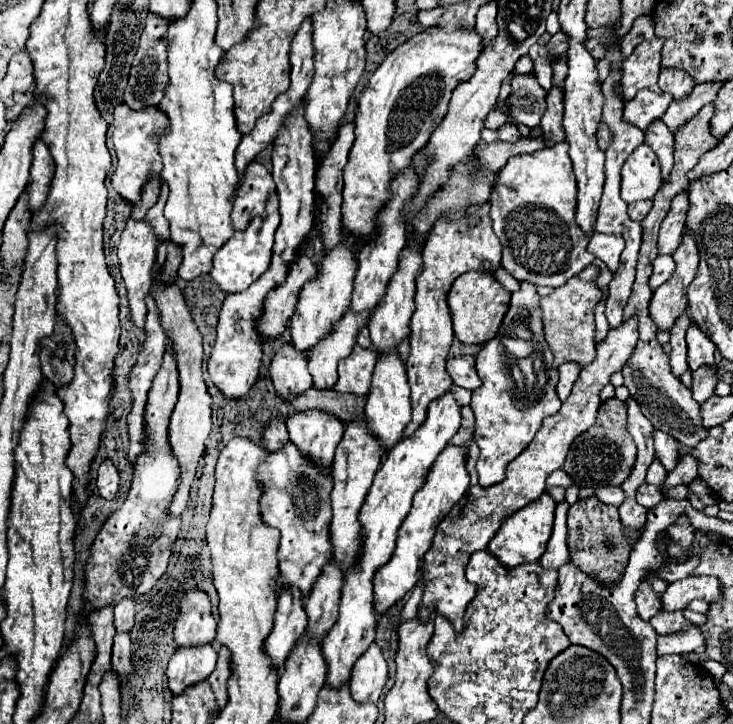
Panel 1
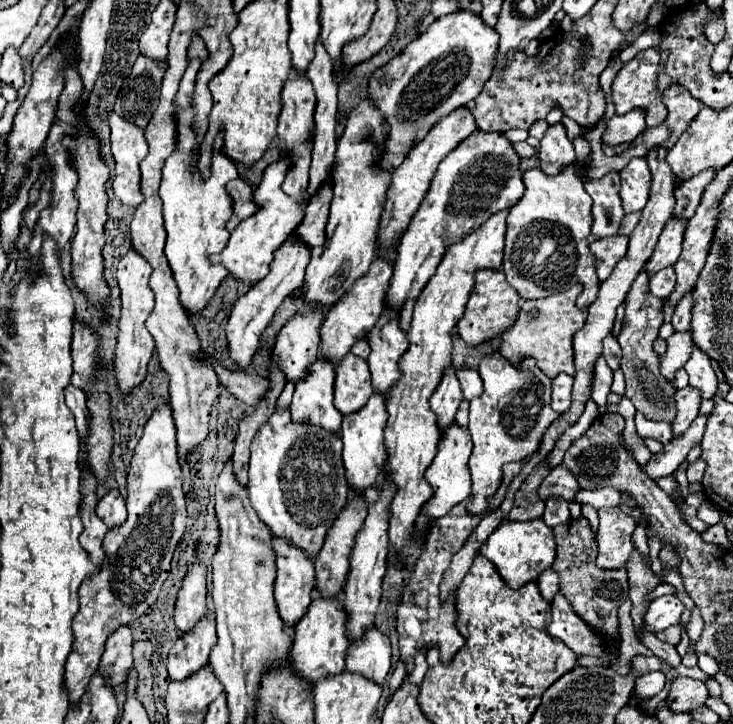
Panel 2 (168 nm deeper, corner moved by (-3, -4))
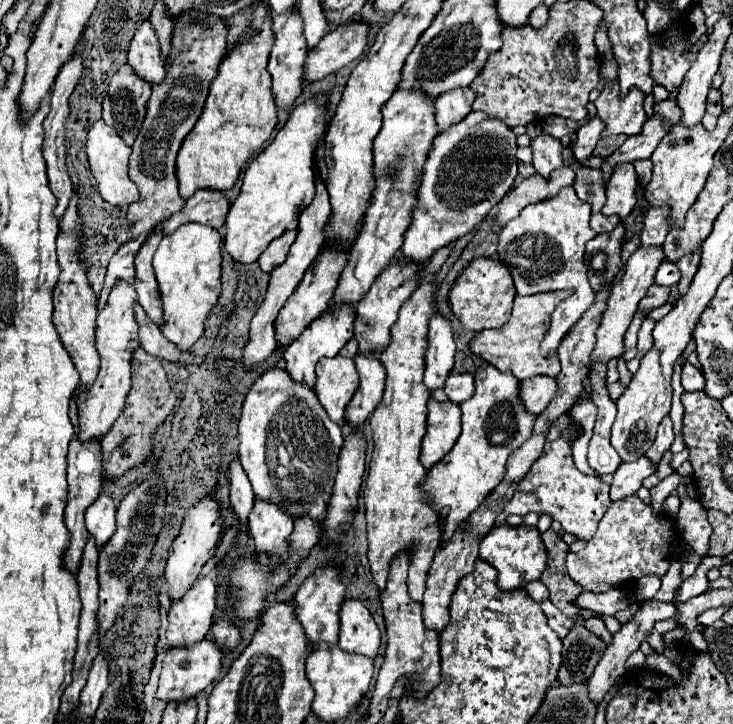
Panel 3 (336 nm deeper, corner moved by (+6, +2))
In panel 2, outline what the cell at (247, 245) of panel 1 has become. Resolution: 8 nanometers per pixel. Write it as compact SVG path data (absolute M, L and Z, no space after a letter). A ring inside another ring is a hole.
M280 158L280 160L272 162L270 166L266 166L262 182L254 190L254 204L258 206L258 210L250 218L242 220L230 232L230 240L220 254L220 260L228 268L228 272L240 280L246 280L246 282L262 280L270 270L270 262L274 260L274 252L300 226L300 222L304 218L304 210L308 206L308 200L292 198L292 196L284 194L282 182L284 182L286 174L288 174L288 158Z

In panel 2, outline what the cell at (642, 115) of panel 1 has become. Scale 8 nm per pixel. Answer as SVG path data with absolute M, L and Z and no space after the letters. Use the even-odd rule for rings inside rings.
M632 110L624 116L612 116L602 134L602 144L618 146L624 142L632 142L638 134L642 134L644 128L646 126L644 126L642 110Z

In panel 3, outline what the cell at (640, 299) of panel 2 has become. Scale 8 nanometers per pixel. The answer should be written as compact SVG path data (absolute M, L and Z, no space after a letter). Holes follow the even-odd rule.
M653 284L653 286L649 288L647 296L639 302L637 312L651 312L651 310L663 306L663 304L667 302L667 298L669 298L669 288L663 288L663 286Z

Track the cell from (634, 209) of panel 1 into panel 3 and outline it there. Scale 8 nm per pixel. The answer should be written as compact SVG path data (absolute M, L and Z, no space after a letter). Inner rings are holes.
M599 214L599 216L591 216L591 228L599 234L599 232L611 232L615 230L615 226L621 222L619 216L605 216L605 214Z

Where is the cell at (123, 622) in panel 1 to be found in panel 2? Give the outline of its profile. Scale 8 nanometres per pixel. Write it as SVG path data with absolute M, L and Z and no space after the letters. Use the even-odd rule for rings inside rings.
M120 626L106 642L102 662L98 672L104 676L108 686L126 684L128 672L132 668L132 632L128 626Z

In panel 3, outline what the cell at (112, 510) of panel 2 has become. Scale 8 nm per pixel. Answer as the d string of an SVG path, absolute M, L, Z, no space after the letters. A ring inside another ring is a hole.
M105 492L87 508L85 524L89 534L97 540L97 548L101 548L115 532L115 510L115 502Z

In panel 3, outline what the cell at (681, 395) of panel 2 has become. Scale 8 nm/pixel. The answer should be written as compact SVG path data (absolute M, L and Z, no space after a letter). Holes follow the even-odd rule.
M665 416L663 420L661 420L661 424L659 424L659 430L657 430L657 438L655 438L655 442L653 442L653 446L647 450L647 456L651 458L651 460L655 460L655 462L659 462L661 460L661 456L669 450L669 446L673 444L673 422L671 422L671 418L669 416Z

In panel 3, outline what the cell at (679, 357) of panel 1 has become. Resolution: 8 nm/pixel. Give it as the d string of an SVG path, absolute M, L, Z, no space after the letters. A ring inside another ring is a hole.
M693 252L691 256L683 256L679 262L677 262L677 268L681 270L681 280L677 284L677 290L679 290L679 298L683 298L693 282L693 276L695 272L699 270L699 262L701 262L701 252Z

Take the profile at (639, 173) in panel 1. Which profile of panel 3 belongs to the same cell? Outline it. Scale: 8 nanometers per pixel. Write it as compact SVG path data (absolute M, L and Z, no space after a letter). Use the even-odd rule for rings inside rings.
M617 164L607 184L607 202L603 206L603 214L617 214L619 218L625 218L635 208L635 188L637 172L633 164Z

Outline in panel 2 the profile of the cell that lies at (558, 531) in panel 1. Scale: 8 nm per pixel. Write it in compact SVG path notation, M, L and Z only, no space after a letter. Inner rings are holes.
M552 568L544 570L544 574L540 574L536 584L538 584L542 598L548 600L548 602L552 602L552 598L558 594L558 574Z

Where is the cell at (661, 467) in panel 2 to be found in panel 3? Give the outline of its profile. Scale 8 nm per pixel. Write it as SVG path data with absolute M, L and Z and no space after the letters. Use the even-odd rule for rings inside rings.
M641 456L635 462L623 462L617 468L613 484L611 484L611 500L615 502L635 494L641 488L643 480L651 476L655 470L657 470L657 464L647 456Z

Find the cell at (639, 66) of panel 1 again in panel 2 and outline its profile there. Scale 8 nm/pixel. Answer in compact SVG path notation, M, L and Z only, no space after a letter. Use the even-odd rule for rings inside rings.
M642 50L636 54L634 60L630 60L628 64L622 66L622 70L618 72L616 80L612 82L612 102L616 106L616 114L622 116L630 110L644 110L646 112L646 128L652 126L660 126L666 118L666 106L662 102L662 94L656 90L656 72L658 72L658 64L660 64L660 54L658 50Z

